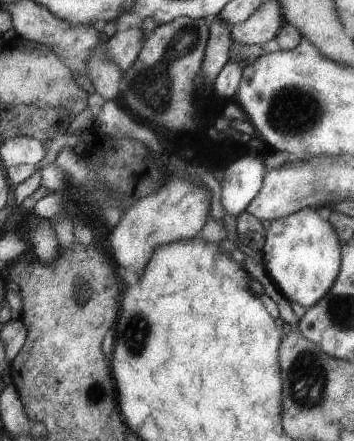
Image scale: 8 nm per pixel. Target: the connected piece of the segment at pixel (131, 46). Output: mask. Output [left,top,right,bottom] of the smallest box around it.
[105,29,147,74]

